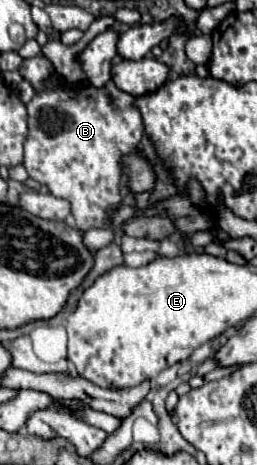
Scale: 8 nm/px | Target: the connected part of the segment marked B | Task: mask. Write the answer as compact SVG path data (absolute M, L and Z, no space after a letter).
M37 55L33 59L23 59L19 73L35 89L33 99L27 103L29 133L23 143L25 147L23 167L27 169L29 177L45 185L53 197L61 197L71 203L75 227L79 231L87 231L93 227L109 227L107 225L109 215L121 205L119 159L123 153L131 153L131 149L139 145L143 129L145 129L141 111L135 107L137 97L117 89L113 81L107 81L101 89L93 87L89 81L67 83L59 79L53 63L43 55Z

